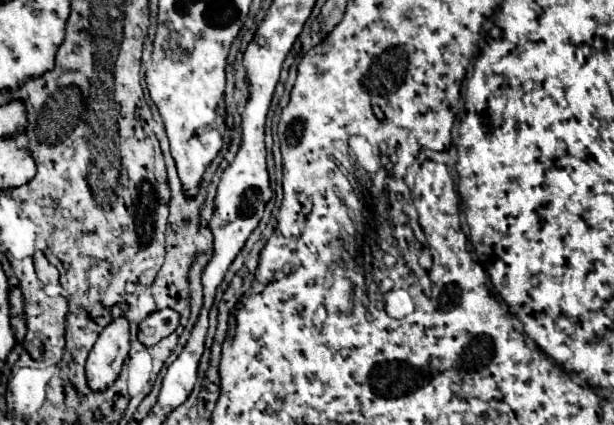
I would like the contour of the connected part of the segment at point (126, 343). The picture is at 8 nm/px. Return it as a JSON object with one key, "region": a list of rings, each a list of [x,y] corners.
{"region":[[[124,317],[102,329],[86,359],[86,381],[92,391],[106,391],[118,377],[130,349],[130,331]]]}

